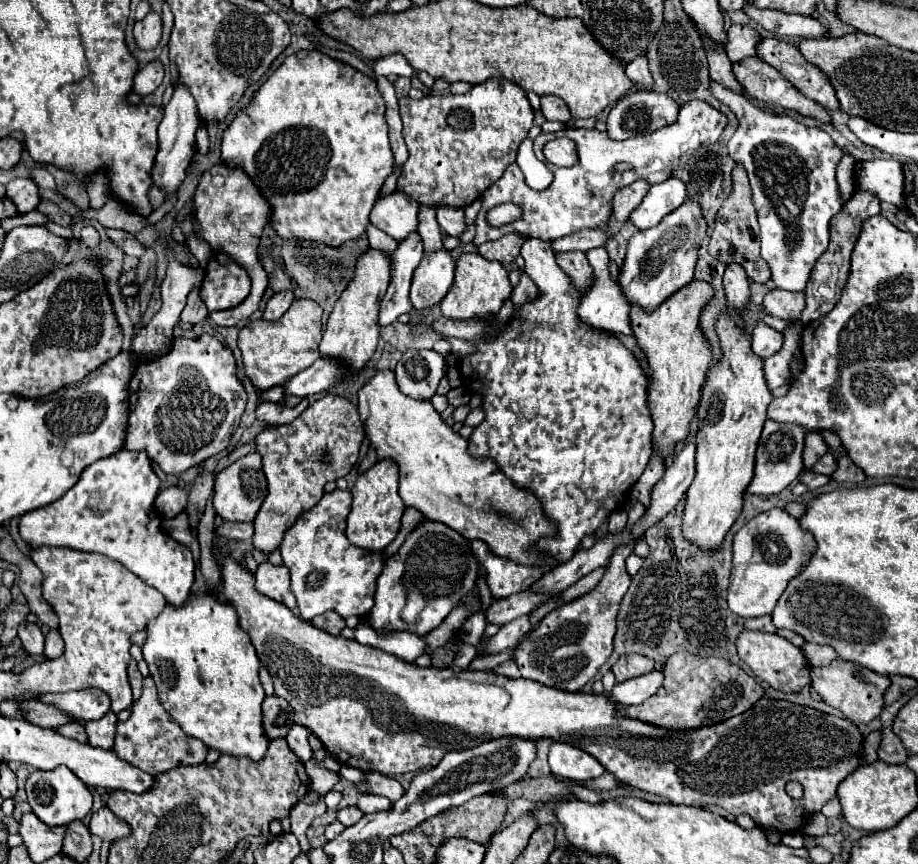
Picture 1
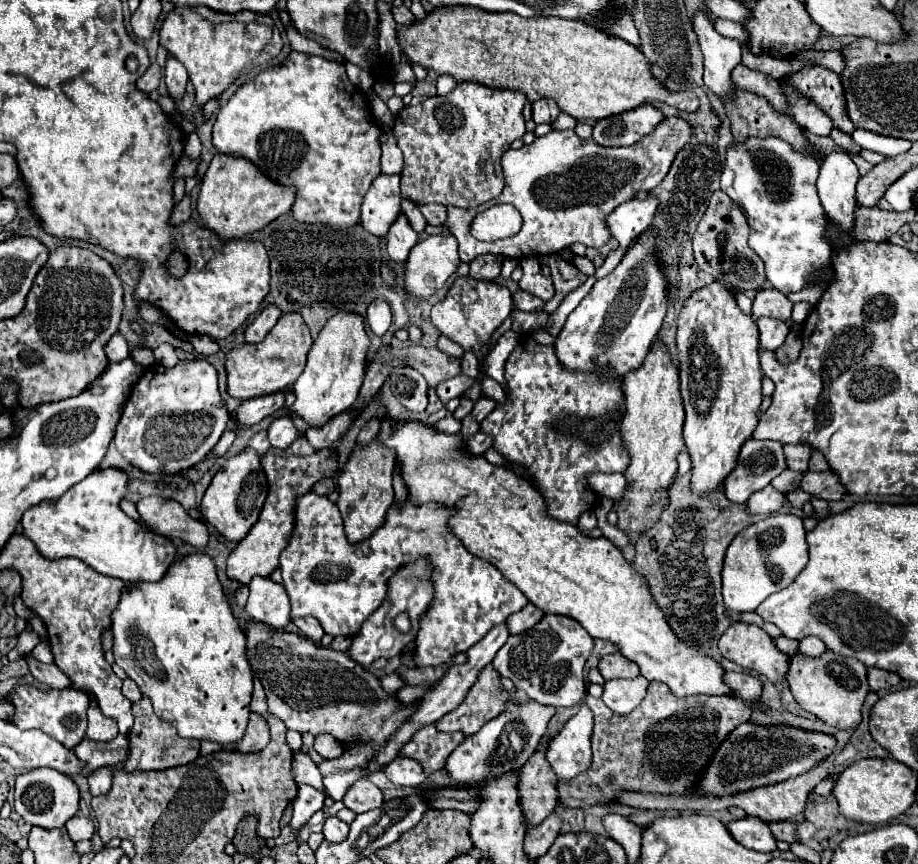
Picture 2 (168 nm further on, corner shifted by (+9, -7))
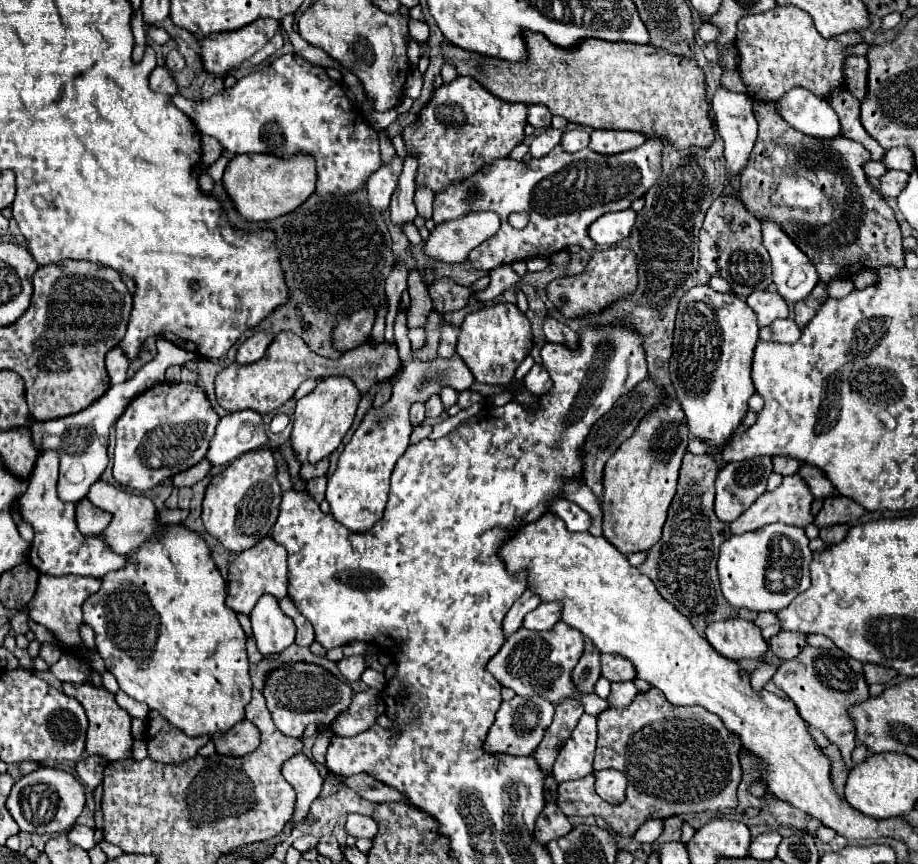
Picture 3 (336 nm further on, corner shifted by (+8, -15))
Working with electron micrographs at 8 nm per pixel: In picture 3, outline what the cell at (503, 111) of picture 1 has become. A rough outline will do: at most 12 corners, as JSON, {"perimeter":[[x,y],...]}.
{"perimeter":[[458,76],[402,130],[434,194],[524,142],[528,106]]}

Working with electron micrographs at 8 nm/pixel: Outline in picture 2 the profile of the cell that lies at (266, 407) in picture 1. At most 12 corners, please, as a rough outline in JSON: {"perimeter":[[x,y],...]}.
{"perimeter":[[277,418],[269,426],[273,448],[285,448],[301,430],[291,418]]}

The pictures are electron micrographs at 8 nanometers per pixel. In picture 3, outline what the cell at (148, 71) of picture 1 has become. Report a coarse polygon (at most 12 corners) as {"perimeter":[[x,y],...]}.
{"perimeter":[[162,66],[150,74],[150,88],[162,94],[178,92],[172,74]]}

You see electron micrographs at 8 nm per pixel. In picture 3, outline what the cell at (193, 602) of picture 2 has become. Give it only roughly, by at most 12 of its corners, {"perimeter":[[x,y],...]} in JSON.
{"perimeter":[[170,524],[84,622],[120,688],[186,736],[250,702],[206,542]]}

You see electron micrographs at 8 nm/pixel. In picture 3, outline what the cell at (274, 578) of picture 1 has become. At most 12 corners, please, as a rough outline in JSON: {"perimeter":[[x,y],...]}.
{"perimeter":[[260,596],[250,612],[252,632],[264,656],[294,642],[294,622],[278,598]]}

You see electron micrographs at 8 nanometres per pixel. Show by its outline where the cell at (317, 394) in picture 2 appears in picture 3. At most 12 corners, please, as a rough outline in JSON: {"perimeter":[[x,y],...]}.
{"perimeter":[[320,378],[296,402],[298,460],[330,456],[352,426],[360,392]]}

